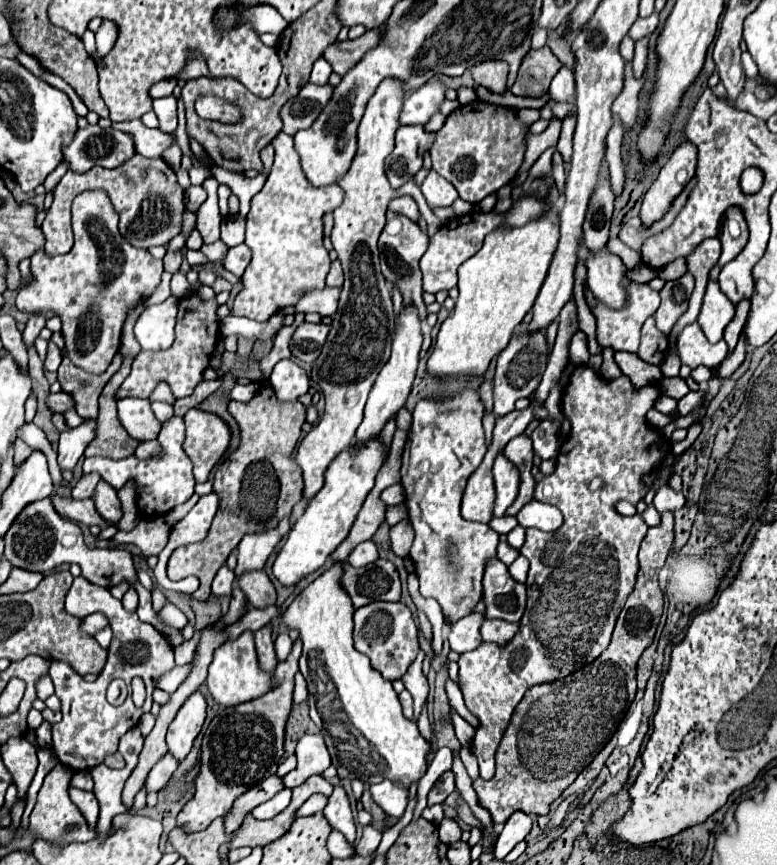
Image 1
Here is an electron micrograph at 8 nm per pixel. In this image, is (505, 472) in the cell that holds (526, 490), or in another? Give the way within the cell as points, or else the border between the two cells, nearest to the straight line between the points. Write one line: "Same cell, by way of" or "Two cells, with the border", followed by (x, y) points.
Two cells, with the border (502, 452), (504, 457), (519, 471), (519, 493), (516, 500), (505, 512), (505, 515)

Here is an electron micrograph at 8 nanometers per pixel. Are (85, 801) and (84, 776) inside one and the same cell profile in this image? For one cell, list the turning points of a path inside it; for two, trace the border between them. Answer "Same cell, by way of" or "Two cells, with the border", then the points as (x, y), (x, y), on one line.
Two cells, with the border (71, 784), (74, 787), (77, 787), (78, 789), (93, 792)

